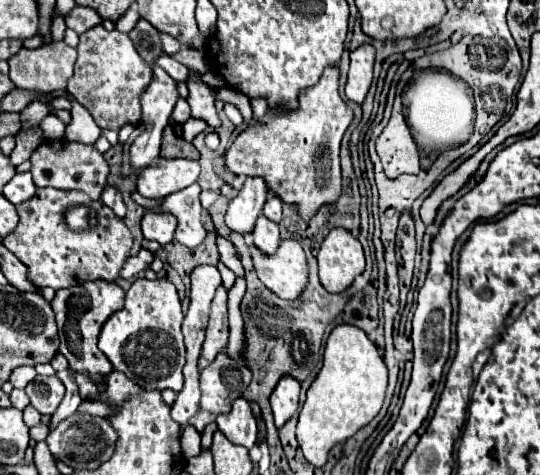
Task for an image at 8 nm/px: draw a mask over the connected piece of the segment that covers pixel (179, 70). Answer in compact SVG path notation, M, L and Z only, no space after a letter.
M160 55L160 57L156 57L156 61L152 63L152 67L156 67L156 65L160 65L170 77L174 77L176 81L186 81L186 77L188 77L188 67L186 65L182 65L182 63L178 63L178 61L174 61L172 57L168 57L168 55Z

